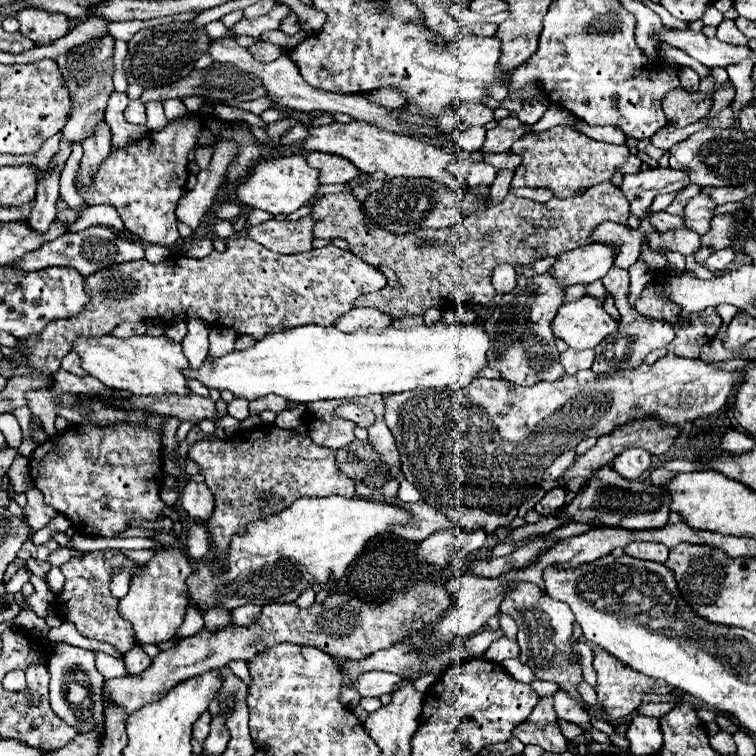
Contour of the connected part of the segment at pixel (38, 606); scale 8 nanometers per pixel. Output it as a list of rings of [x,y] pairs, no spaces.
[[[32,576],[30,582],[34,584],[36,592],[34,592],[26,602],[30,604],[30,608],[34,610],[37,616],[45,619],[50,614],[50,606],[52,606],[52,602],[54,602],[56,596],[48,590],[48,584],[46,584],[44,578],[40,578],[40,576]]]

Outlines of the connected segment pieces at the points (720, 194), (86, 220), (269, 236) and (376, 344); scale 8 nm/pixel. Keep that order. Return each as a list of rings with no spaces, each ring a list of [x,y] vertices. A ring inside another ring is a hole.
[[[706,187],[702,190],[702,192],[706,192],[706,194],[714,196],[714,200],[716,200],[718,204],[724,204],[724,202],[734,202],[734,200],[746,200],[746,198],[748,198],[746,190],[742,187]]]
[[[102,204],[102,206],[88,206],[78,222],[72,226],[72,232],[80,232],[88,226],[110,226],[114,228],[114,232],[118,232],[120,236],[126,234],[126,228],[122,226],[122,220],[118,216],[118,212],[114,208],[110,208],[108,204]]]
[[[310,216],[296,222],[272,218],[268,222],[252,226],[248,236],[278,254],[306,252],[312,248],[312,240],[314,240]]]
[[[444,320],[434,322],[432,326],[410,326],[406,330],[398,330],[394,326],[382,330],[358,330],[352,334],[344,334],[334,326],[322,328],[316,324],[304,324],[292,330],[268,332],[262,340],[258,340],[252,348],[242,352],[230,352],[216,362],[204,362],[200,370],[186,370],[188,378],[198,378],[208,388],[230,390],[234,396],[244,396],[248,400],[278,394],[284,400],[292,400],[298,404],[328,400],[328,398],[358,398],[370,394],[396,394],[404,390],[418,388],[448,388],[458,386],[466,388],[472,380],[478,378],[480,370],[488,368],[488,348],[490,338],[484,330],[484,324],[448,324]]]

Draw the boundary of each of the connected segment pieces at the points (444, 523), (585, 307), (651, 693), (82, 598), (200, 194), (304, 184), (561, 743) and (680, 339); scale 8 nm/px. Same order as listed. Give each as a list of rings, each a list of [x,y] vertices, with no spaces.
[[[376,496],[374,500],[394,502],[394,504],[406,508],[412,514],[412,522],[406,528],[400,528],[400,536],[402,538],[408,538],[408,540],[414,540],[414,542],[422,542],[434,532],[442,532],[442,530],[454,532],[456,530],[454,522],[448,516],[444,516],[436,508],[428,506],[424,500],[420,500],[416,504],[404,504],[398,498],[382,498],[382,496]]]
[[[582,296],[562,304],[552,324],[554,336],[562,338],[574,350],[596,348],[608,334],[618,330],[618,320],[612,318],[596,296]]]
[[[594,648],[594,668],[596,668],[596,674],[598,674],[596,692],[598,692],[600,708],[610,714],[612,722],[630,714],[642,702],[678,702],[676,696],[672,694],[676,690],[672,690],[668,684],[662,684],[660,680],[650,680],[648,676],[642,676],[640,672],[634,672],[632,668],[626,668],[618,658],[610,656],[602,648]]]
[[[106,550],[88,552],[84,558],[72,558],[70,562],[62,564],[60,570],[66,576],[66,584],[58,594],[58,604],[64,604],[65,619],[72,622],[84,637],[107,642],[122,654],[132,648],[136,644],[134,632],[130,628],[130,622],[124,620],[118,612],[118,600],[110,592],[110,582],[116,570],[136,576],[142,572],[142,566],[124,556],[120,550]]]
[[[216,144],[210,168],[200,170],[194,190],[186,192],[178,200],[178,206],[176,206],[178,222],[184,222],[192,230],[198,228],[204,214],[210,210],[220,184],[224,182],[226,162],[230,162],[230,156],[234,156],[234,152],[236,152],[234,144]]]
[[[296,154],[296,156],[280,156],[274,160],[258,162],[254,172],[250,172],[250,176],[246,180],[242,180],[242,184],[238,184],[236,190],[238,190],[238,198],[244,204],[266,210],[270,214],[288,216],[290,212],[304,206],[318,192],[318,188],[320,188],[318,170],[312,168],[304,156]]]
[[[553,696],[544,697],[536,704],[528,720],[514,728],[514,736],[524,744],[538,744],[549,752],[562,753],[568,750],[568,741],[561,732],[554,709]]]
[[[706,308],[698,314],[690,314],[688,330],[676,330],[676,338],[666,346],[666,350],[678,356],[696,358],[700,354],[700,348],[716,336],[720,326],[722,326],[722,318],[716,314],[714,308]]]

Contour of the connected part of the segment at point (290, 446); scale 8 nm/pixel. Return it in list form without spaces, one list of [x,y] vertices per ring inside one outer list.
[[[270,424],[238,430],[226,440],[200,440],[190,446],[188,456],[200,466],[200,474],[216,500],[214,514],[206,520],[206,528],[218,568],[228,560],[226,552],[232,536],[244,534],[248,524],[280,514],[298,498],[324,498],[332,494],[352,498],[356,488],[354,480],[336,470],[334,450],[314,444],[306,434]]]

